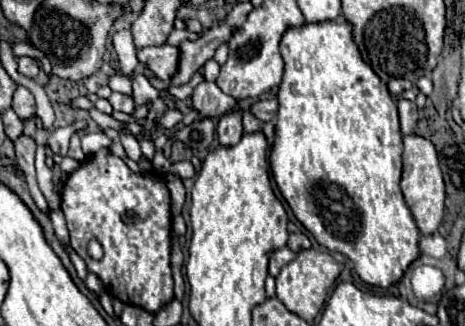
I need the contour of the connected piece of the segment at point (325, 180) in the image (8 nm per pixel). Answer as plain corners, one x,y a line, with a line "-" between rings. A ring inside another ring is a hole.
347,19
289,27
279,47
285,73
277,93
279,111
269,153
273,179
293,215
319,245
349,257
365,283
387,289
401,279
419,255
419,229
399,189
403,137
399,131
397,101
377,73
363,61

